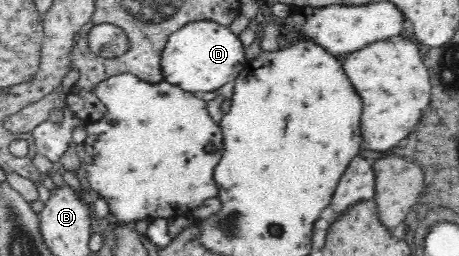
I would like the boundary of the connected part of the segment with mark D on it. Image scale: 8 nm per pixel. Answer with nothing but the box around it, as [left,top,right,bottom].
[161,19,247,95]

